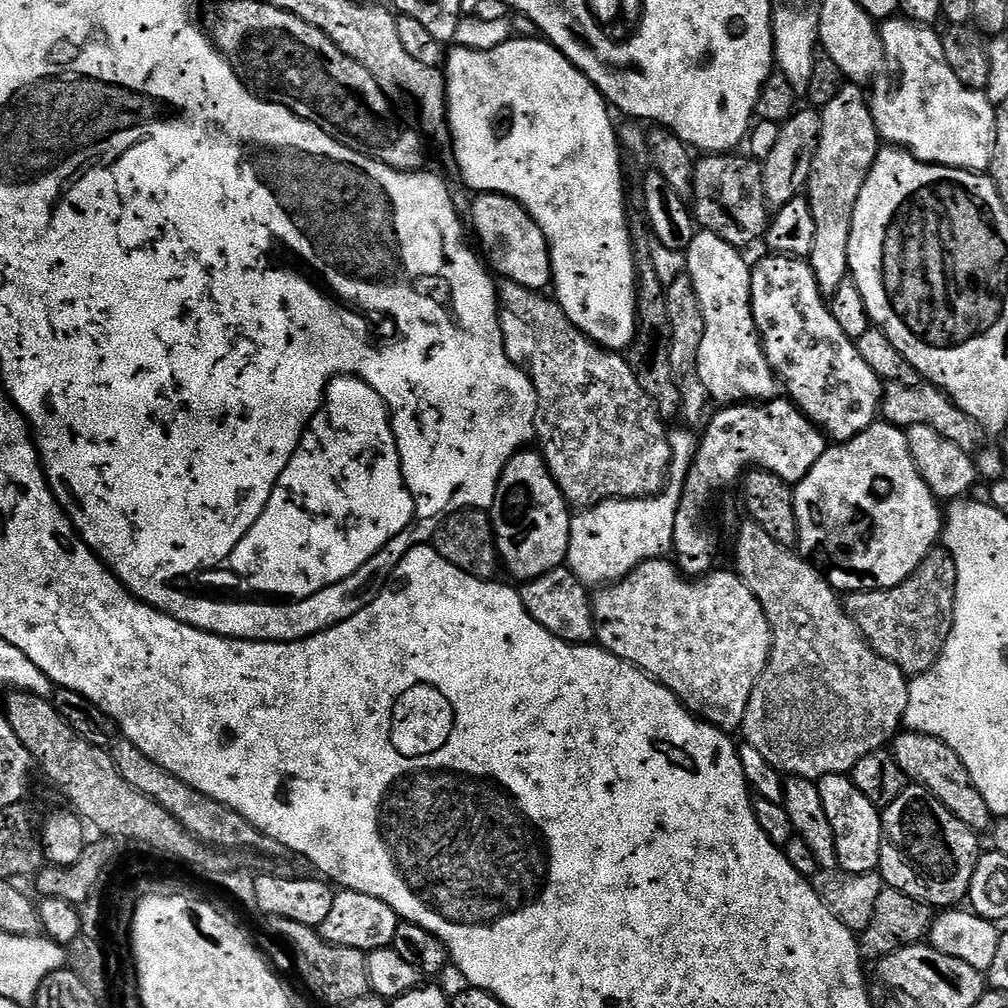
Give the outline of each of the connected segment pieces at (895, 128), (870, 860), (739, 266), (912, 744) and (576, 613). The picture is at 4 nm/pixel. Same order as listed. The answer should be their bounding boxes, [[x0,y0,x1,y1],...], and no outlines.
[[870,18,996,173],[818,774,882,874],[686,230,778,406],[890,730,993,834],[519,566,596,644]]

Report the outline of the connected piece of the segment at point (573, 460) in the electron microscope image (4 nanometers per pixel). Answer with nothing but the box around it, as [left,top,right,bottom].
[498,280,672,510]

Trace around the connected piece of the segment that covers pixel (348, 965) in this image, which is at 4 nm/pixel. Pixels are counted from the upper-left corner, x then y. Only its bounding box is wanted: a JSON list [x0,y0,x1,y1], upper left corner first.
[267,916,370,1006]

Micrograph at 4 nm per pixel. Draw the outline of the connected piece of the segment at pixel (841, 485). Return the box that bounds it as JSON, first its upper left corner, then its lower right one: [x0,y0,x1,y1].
[794,422,942,594]

